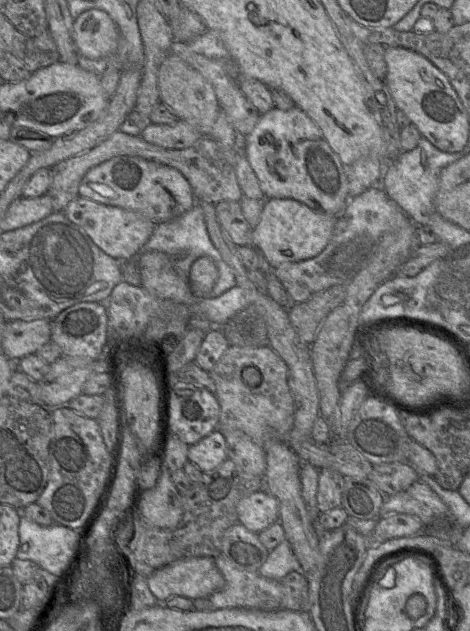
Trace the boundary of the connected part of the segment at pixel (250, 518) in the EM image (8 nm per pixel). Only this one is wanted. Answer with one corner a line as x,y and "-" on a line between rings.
261,489
238,502
237,515
239,523
258,533
278,521
278,501
268,491

